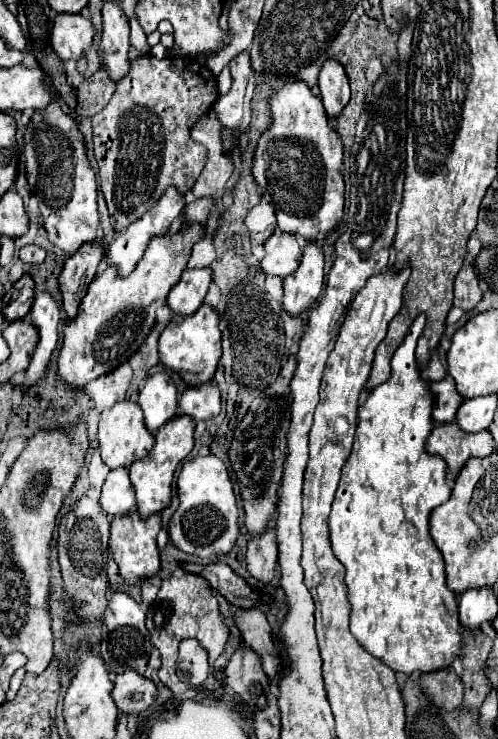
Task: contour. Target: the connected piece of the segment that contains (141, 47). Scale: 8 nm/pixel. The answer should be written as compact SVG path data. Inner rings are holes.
M135 17L129 23L131 23L131 47L137 49L139 53L147 53L151 49L147 45L147 35L143 33L143 29L139 29L139 23L135 21Z

